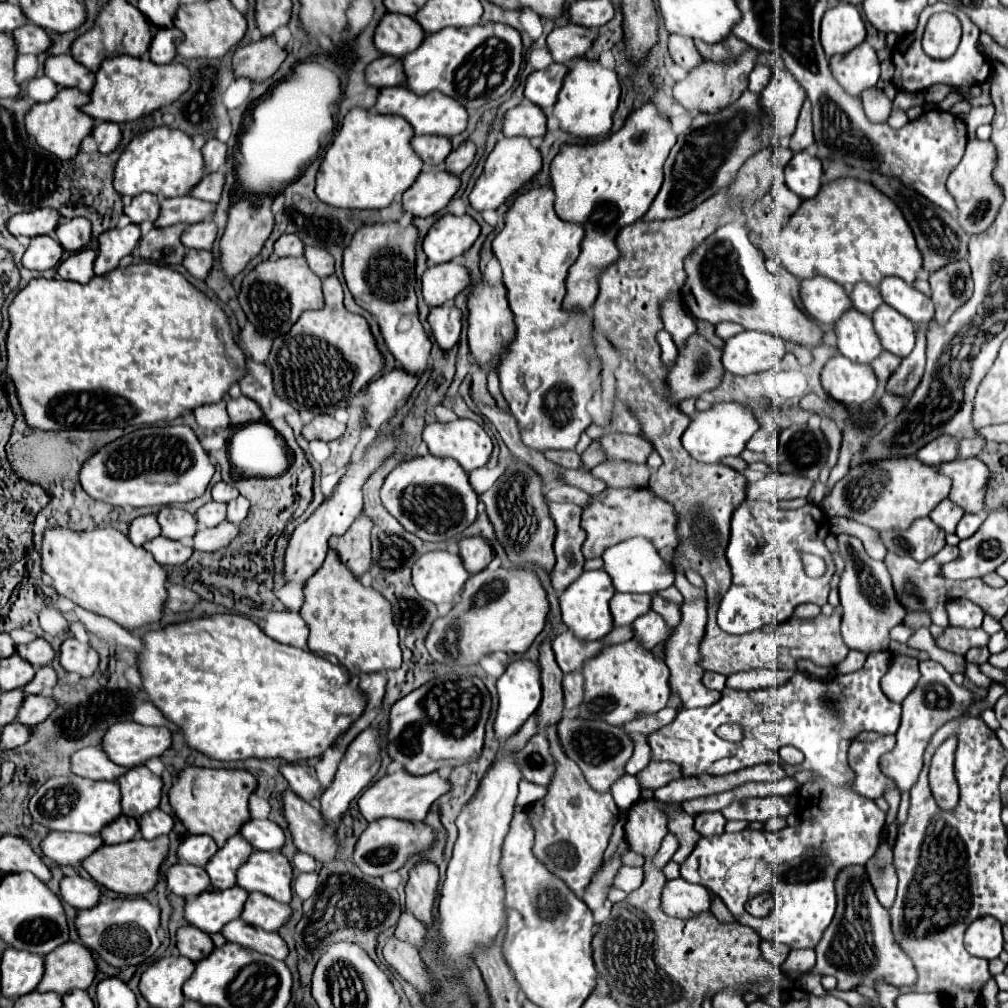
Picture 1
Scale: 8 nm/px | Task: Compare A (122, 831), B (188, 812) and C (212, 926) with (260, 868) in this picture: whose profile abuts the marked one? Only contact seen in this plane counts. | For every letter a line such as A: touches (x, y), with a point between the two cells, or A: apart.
A: apart
B: apart
C: touches (242, 887)

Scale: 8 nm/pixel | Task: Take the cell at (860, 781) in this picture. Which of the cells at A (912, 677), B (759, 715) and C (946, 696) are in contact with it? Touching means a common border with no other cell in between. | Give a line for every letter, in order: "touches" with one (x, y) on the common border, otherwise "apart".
A: apart
B: touches (852, 776)
C: touches (879, 763)

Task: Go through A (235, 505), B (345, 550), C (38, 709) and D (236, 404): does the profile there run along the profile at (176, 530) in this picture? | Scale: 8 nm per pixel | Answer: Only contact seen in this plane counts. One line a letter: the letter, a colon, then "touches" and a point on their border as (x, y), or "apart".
A: apart
B: apart
C: apart
D: apart

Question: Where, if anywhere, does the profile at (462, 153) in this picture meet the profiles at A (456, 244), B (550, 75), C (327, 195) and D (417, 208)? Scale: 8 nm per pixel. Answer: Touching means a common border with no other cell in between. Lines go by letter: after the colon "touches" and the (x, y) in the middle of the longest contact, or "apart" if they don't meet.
A: apart
B: apart
C: apart
D: touches (448, 172)

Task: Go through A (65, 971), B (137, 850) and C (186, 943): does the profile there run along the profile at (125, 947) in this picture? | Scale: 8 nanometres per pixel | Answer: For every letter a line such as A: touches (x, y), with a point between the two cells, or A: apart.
A: touches (88, 949)
B: touches (127, 896)
C: apart

